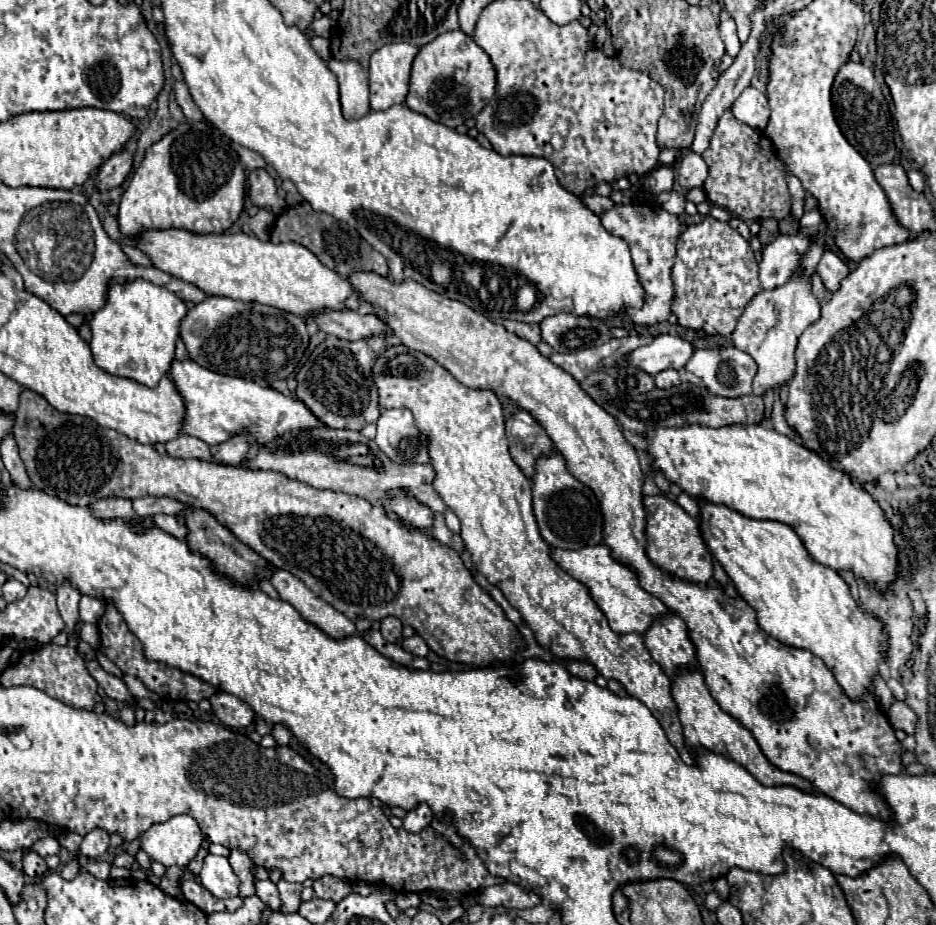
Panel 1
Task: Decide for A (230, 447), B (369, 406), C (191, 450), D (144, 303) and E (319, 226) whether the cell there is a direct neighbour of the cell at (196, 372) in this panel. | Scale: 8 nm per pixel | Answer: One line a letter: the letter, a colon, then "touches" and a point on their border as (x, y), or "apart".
A: touches (231, 435)
B: touches (307, 407)
C: touches (196, 437)
D: touches (169, 367)
E: apart

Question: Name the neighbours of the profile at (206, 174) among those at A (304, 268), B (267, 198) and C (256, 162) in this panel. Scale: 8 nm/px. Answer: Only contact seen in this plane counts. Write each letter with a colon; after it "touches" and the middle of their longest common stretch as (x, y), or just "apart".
A: touches (165, 229)
B: touches (246, 181)
C: touches (239, 158)

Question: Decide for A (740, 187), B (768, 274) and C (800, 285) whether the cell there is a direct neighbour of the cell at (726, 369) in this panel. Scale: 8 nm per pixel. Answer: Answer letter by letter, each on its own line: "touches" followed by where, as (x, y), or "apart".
A: apart
B: apart
C: touches (750, 357)

